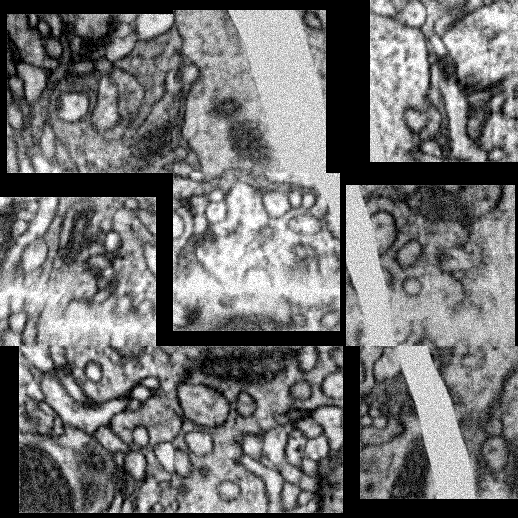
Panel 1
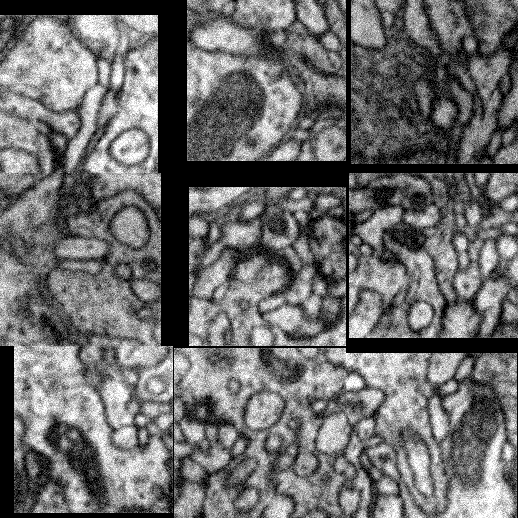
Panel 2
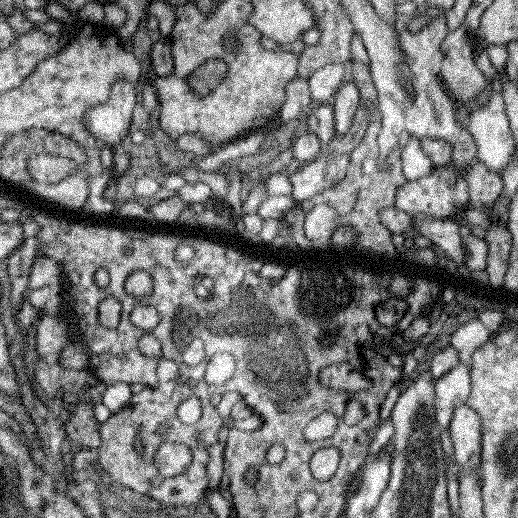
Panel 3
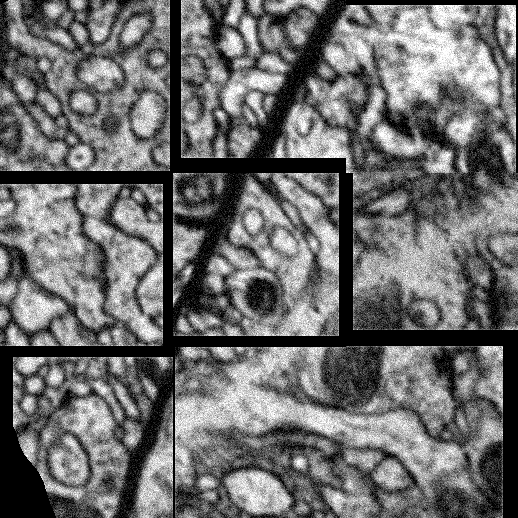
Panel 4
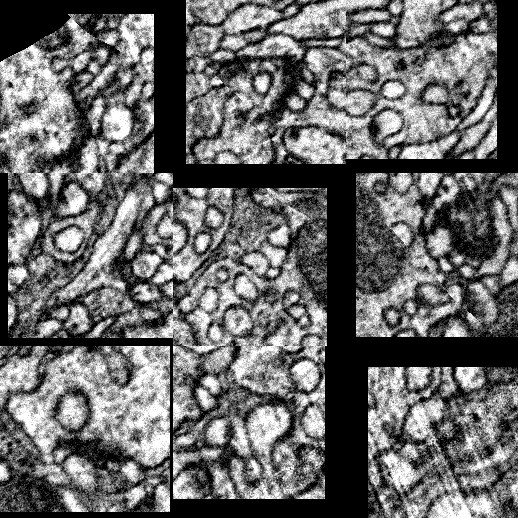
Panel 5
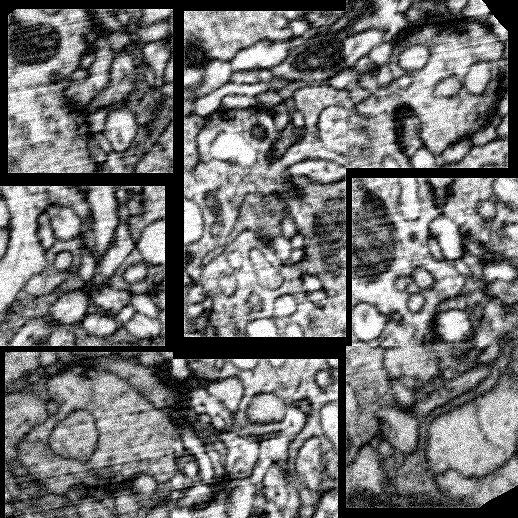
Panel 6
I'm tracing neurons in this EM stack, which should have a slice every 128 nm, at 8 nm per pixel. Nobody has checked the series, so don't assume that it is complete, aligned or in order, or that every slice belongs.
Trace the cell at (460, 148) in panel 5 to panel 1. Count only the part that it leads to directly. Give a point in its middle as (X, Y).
(287, 495)

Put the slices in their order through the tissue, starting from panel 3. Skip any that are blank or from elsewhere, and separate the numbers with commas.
3, 6, 5, 1, 2, 4

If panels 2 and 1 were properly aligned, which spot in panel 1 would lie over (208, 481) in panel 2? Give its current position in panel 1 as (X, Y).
(268, 477)

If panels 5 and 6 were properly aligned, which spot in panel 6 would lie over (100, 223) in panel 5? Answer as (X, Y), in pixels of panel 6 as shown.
(66, 261)

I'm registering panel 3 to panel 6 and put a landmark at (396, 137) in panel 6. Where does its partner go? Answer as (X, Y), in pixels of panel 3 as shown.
(268, 406)

